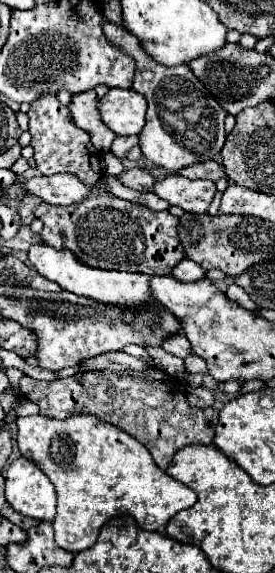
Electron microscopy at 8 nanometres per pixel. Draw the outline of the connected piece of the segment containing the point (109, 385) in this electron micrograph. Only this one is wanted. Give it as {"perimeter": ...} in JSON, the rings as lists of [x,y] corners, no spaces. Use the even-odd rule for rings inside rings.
{"perimeter":[[[149,367],[143,371],[129,369],[123,373],[87,371],[47,383],[39,383],[29,375],[23,375],[19,379],[19,387],[29,401],[41,407],[41,415],[65,419],[87,413],[99,415],[99,419],[121,427],[149,449],[155,463],[163,471],[167,471],[167,465],[181,447],[211,445],[213,431],[219,421],[219,411],[213,407],[191,407],[187,403],[187,389],[179,383],[179,379],[167,375],[159,367]]]}

